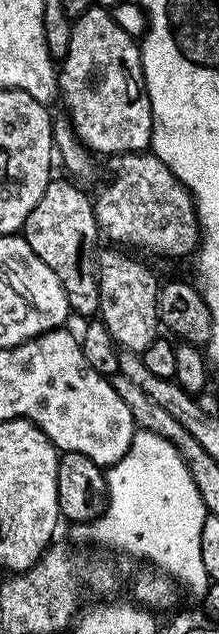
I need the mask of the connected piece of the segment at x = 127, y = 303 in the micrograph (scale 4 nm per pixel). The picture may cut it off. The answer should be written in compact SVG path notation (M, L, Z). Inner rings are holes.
M110 247L97 254L98 266L98 290L100 291L100 303L98 313L100 319L108 327L112 339L118 345L119 350L141 354L148 347L152 347L154 341L159 340L160 322L158 319L158 291L160 281L154 278L150 269L145 269L138 261L125 257L123 250L118 247Z

